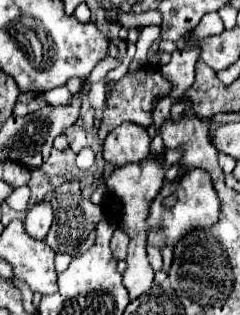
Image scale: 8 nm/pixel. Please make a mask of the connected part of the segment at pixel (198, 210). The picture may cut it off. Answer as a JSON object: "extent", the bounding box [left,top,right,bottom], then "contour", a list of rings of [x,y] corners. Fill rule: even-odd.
{"extent":[146,168,222,250],"contour":[[[200,168],[186,170],[178,180],[166,182],[162,186],[160,194],[152,200],[150,214],[148,214],[150,230],[148,230],[146,246],[156,246],[158,250],[162,250],[164,246],[174,248],[176,242],[180,242],[180,238],[184,238],[184,234],[214,226],[216,218],[220,216],[220,210],[222,210],[220,198],[216,196],[216,188],[212,186],[212,178],[208,178],[208,172],[200,170]],[[170,194],[176,194],[176,204],[174,204],[172,210],[164,210],[162,200]]]}

